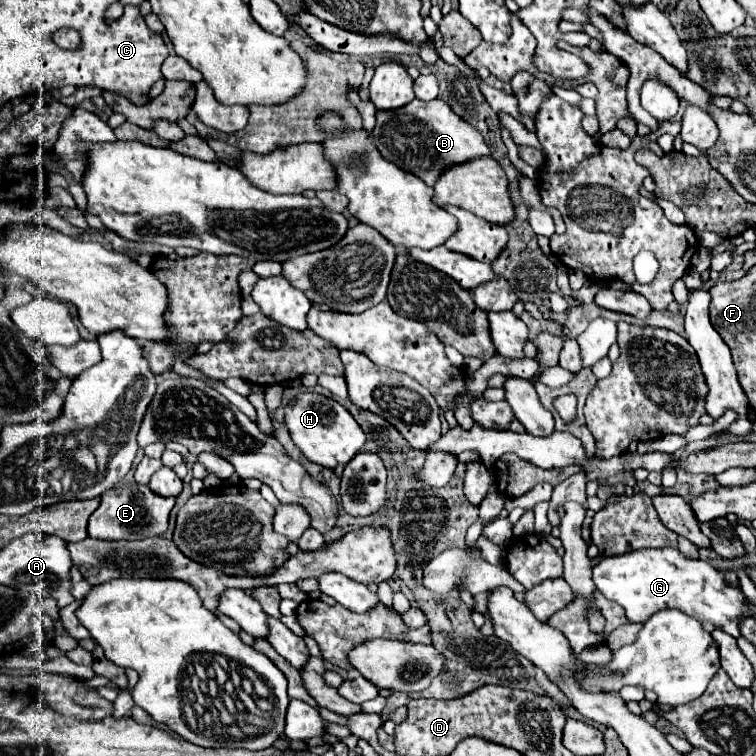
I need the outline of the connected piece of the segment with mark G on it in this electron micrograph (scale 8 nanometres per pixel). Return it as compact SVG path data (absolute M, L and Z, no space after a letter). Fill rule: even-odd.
M645 548L619 556L605 556L599 566L593 568L593 582L605 598L625 608L629 622L637 624L643 624L657 610L675 608L697 618L707 632L725 630L739 638L741 620L755 616L751 600L741 588L727 582L721 570L711 562L687 558L677 548Z

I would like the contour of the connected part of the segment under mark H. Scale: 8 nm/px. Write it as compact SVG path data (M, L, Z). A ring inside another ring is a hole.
M299 394L287 408L285 408L285 422L291 432L295 446L301 454L323 468L333 470L335 466L345 466L357 452L361 452L365 444L365 432L355 422L355 418L335 400L325 398L321 394Z

